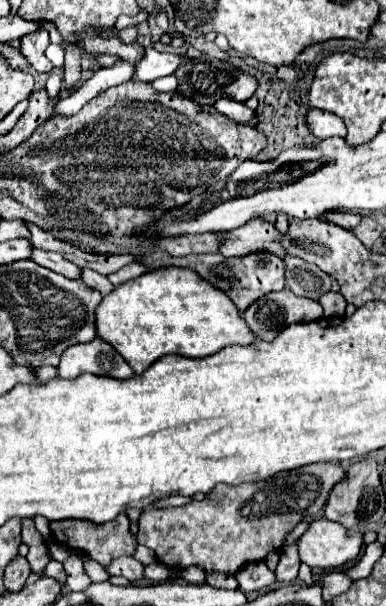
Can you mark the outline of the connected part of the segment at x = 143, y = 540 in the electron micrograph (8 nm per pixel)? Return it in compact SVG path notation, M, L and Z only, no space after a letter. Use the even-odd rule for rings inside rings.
M317 462L311 466L279 472L271 480L215 486L211 496L185 506L145 508L139 516L137 542L151 548L157 560L169 568L199 566L205 572L235 574L243 564L259 562L269 552L283 548L285 536L305 514L321 514L331 488L343 480L341 464Z

